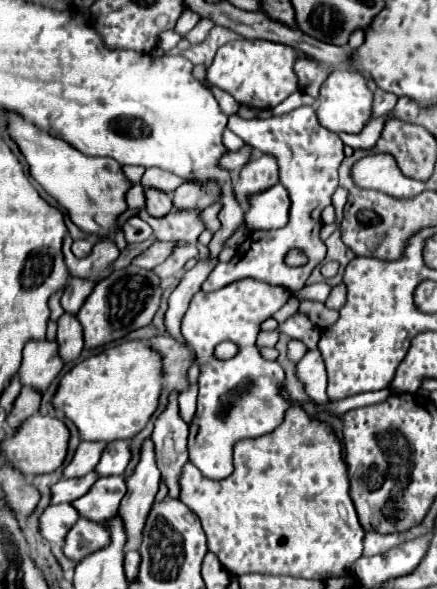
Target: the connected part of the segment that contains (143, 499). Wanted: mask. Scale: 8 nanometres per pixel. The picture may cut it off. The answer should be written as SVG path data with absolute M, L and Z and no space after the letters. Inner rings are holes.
M149 436L143 440L139 464L137 464L133 476L129 476L125 480L127 494L119 506L119 514L125 522L125 530L127 530L129 538L131 536L141 538L141 530L143 530L147 512L151 510L151 504L159 490L159 478L161 478L161 472L157 468L157 460L155 460L155 444Z

